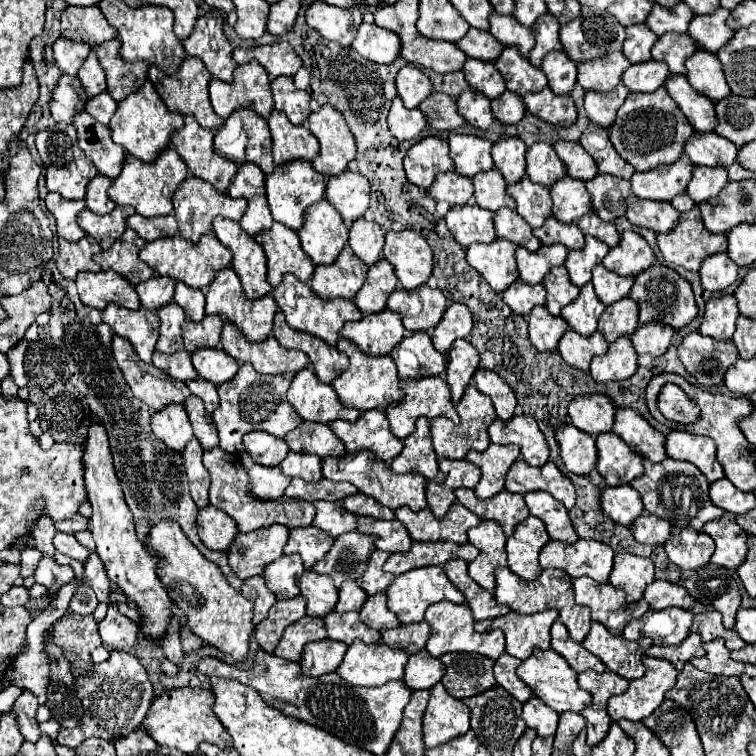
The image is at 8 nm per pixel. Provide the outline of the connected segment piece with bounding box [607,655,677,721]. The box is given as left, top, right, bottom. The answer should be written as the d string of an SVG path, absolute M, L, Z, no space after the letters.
M643 655L641 661L645 665L645 675L641 679L629 681L629 689L625 693L609 699L607 713L613 721L645 719L661 705L665 693L675 685L677 669L669 661L647 655Z

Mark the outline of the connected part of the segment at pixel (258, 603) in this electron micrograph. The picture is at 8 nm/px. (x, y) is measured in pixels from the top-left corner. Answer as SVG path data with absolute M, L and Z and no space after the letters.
M261 575L243 581L241 593L243 593L243 597L247 597L253 603L253 613L255 613L253 625L259 625L267 617L271 605L277 601L275 595L265 587L265 581L263 581Z

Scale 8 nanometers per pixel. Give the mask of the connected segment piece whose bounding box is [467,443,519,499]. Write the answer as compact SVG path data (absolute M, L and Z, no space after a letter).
M491 443L489 449L483 453L469 451L467 461L475 463L481 469L481 479L473 489L475 495L485 499L503 491L505 475L509 467L513 465L513 461L517 461L517 457L519 457L517 445L493 445Z

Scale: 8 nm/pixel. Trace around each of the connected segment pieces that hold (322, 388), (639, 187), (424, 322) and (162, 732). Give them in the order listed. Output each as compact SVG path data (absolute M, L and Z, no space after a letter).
M305 367L295 375L287 391L289 403L295 407L301 419L329 423L333 419L357 421L359 411L355 407L345 407L331 385L321 383L311 367Z
M681 155L679 161L669 167L657 167L657 171L635 173L631 177L631 189L639 199L671 201L675 195L687 189L691 171L693 163L689 163L687 155Z
M421 285L413 291L395 289L387 299L387 307L403 315L407 331L429 331L437 325L437 321L441 321L447 303L439 289Z
M201 687L167 689L153 699L143 727L159 745L175 747L187 755L193 755L201 741L219 747L231 747L231 735L225 731L225 727L213 713L213 701L215 699L209 689L201 689Z

